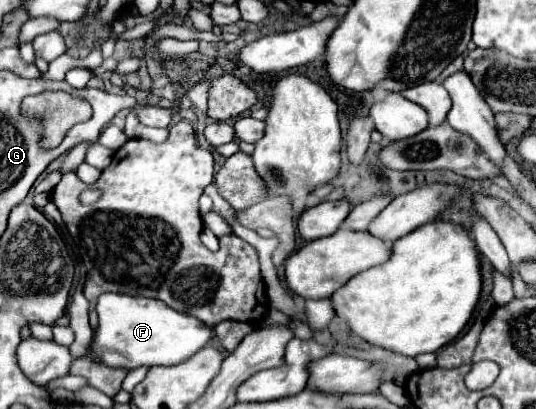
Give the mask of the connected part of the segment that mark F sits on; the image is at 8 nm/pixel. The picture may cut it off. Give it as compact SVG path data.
M104 293L97 300L98 327L86 355L112 369L138 369L154 365L176 365L200 351L212 337L212 329L196 317L174 311L160 299Z

